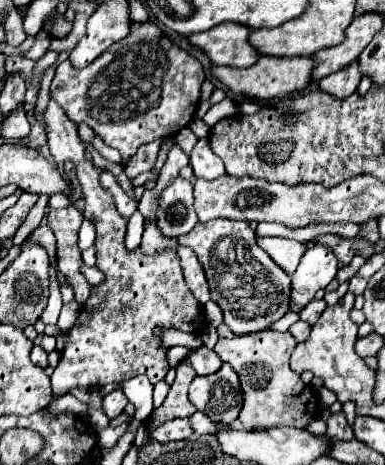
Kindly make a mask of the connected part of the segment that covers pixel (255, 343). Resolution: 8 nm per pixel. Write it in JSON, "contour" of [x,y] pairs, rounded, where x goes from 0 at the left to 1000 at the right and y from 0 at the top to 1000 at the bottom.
{"contour":[[[670,712],[649,720],[613,720],[603,729],[566,729],[556,742],[561,763],[597,781],[608,798],[623,811],[629,828],[629,880],[613,905],[582,918],[597,923],[701,923],[722,914],[795,923],[800,905],[821,901],[831,892],[826,862],[774,862],[774,849],[790,841],[790,824],[779,806],[769,806],[748,772],[769,746],[769,729],[753,716],[722,716],[722,712]]]}

